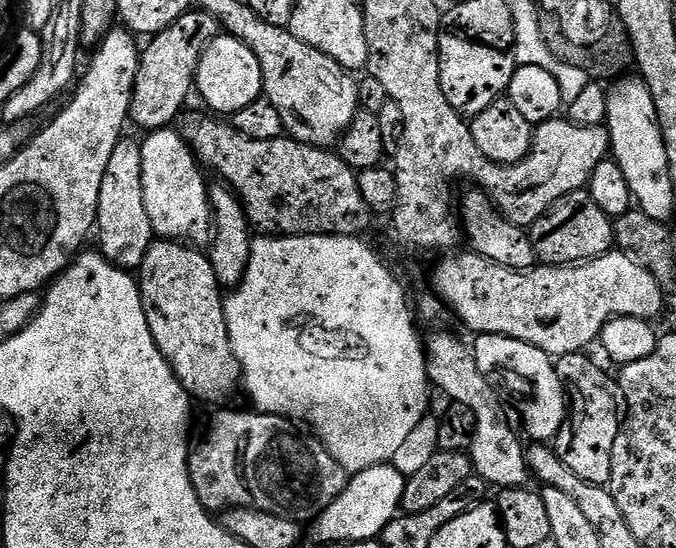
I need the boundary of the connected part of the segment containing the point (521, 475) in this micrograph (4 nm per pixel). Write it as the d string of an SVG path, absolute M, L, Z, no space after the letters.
M436 332L426 340L426 359L431 387L435 391L437 388L438 391L445 392L454 403L461 404L456 406L470 417L470 439L466 451L472 457L473 473L496 490L525 487L530 480L525 445L520 445L521 437L517 429L506 419L492 385L482 370L478 370L473 349L469 345L467 348L458 337L451 336L448 332Z

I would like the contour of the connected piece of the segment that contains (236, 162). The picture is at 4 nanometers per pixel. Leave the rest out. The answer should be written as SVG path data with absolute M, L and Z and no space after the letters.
M189 111L183 117L182 135L201 165L205 169L213 168L220 175L217 177L244 203L248 223L257 233L357 238L365 235L363 232L371 226L374 214L366 206L362 190L358 190L356 169L341 160L335 151L300 144L291 138L258 142L238 134L231 123L199 111Z

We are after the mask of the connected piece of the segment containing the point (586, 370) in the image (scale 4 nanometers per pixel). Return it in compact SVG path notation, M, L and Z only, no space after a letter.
M584 352L561 356L555 361L555 365L566 397L564 421L554 437L558 458L562 466L566 466L566 470L571 470L573 474L578 474L582 482L607 486L614 458L614 438L618 438L622 419L618 411L613 377L611 380Z

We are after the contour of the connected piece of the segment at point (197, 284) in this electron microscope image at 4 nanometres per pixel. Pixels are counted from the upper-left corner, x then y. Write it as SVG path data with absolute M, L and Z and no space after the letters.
M157 239L140 263L138 283L150 334L189 397L226 399L238 388L238 365L224 322L225 297L207 255L196 246Z

